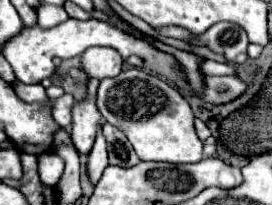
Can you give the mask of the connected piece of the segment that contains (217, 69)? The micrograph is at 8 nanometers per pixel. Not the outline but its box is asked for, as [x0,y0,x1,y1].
[201,61,237,75]

